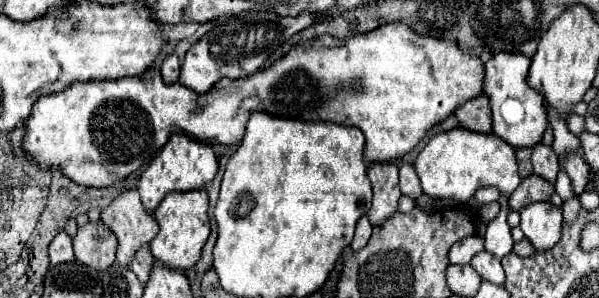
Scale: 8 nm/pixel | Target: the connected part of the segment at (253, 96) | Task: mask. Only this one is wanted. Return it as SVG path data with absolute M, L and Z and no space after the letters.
M395 22L345 40L323 34L313 40L295 44L267 70L263 68L253 76L241 80L221 78L221 82L217 82L205 94L195 94L179 82L165 84L159 70L155 68L145 70L141 76L71 84L63 92L41 96L41 100L37 100L27 120L23 148L37 164L61 166L61 172L81 186L113 186L117 180L129 176L141 164L149 162L155 156L155 148L163 148L171 132L187 132L189 136L207 144L239 144L249 120L249 110L261 110L283 118L303 118L303 114L307 112L307 120L325 120L343 126L355 126L365 134L365 160L371 164L389 162L413 150L433 124L451 116L455 108L465 100L479 96L481 82L485 90L483 94L489 98L489 106L493 110L493 134L509 138L507 142L515 148L533 148L542 141L548 120L543 96L535 92L527 82L529 64L531 60L527 56L499 52L483 66L479 58L465 56L457 44L423 38L403 22Z

